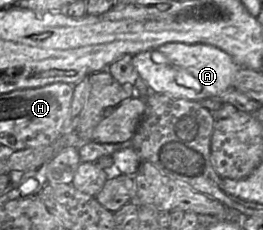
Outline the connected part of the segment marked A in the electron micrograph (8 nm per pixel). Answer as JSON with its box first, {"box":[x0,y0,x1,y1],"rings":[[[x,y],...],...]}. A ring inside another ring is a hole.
{"box":[132,43,241,101],"rings":[[[166,43],[132,56],[132,65],[149,90],[174,99],[202,101],[233,88],[241,66],[226,52],[209,44]]]}

